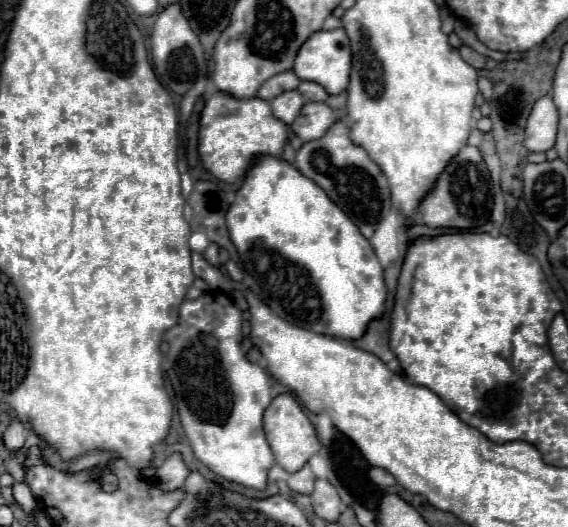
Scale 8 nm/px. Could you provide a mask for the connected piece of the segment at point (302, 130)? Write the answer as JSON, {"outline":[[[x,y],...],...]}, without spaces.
{"outline":[[[306,101],[300,115],[294,119],[290,129],[302,139],[302,141],[312,141],[318,139],[320,135],[326,133],[326,129],[336,121],[334,111],[326,103],[316,103],[316,101]]]}

